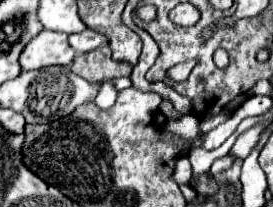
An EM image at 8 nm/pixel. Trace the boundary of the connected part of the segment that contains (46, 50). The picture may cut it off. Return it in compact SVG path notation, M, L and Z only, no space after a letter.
M42 30L20 54L22 70L38 70L46 66L66 66L72 62L76 52L68 44L68 36L62 32Z

